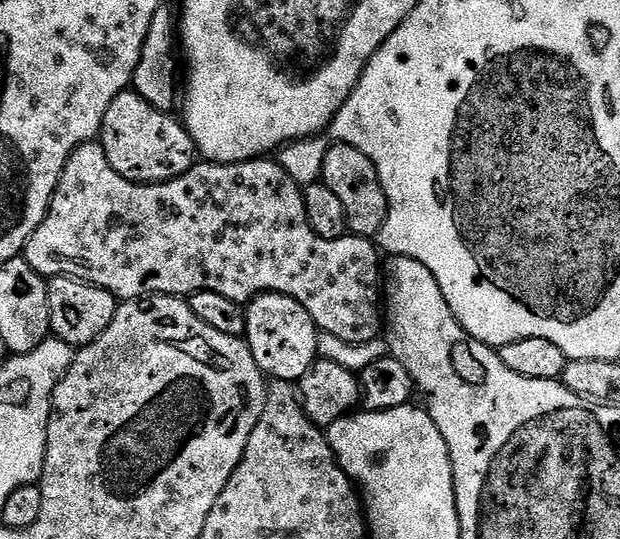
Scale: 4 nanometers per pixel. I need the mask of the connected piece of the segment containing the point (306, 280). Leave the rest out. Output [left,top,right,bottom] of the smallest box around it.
[24,142,384,344]

